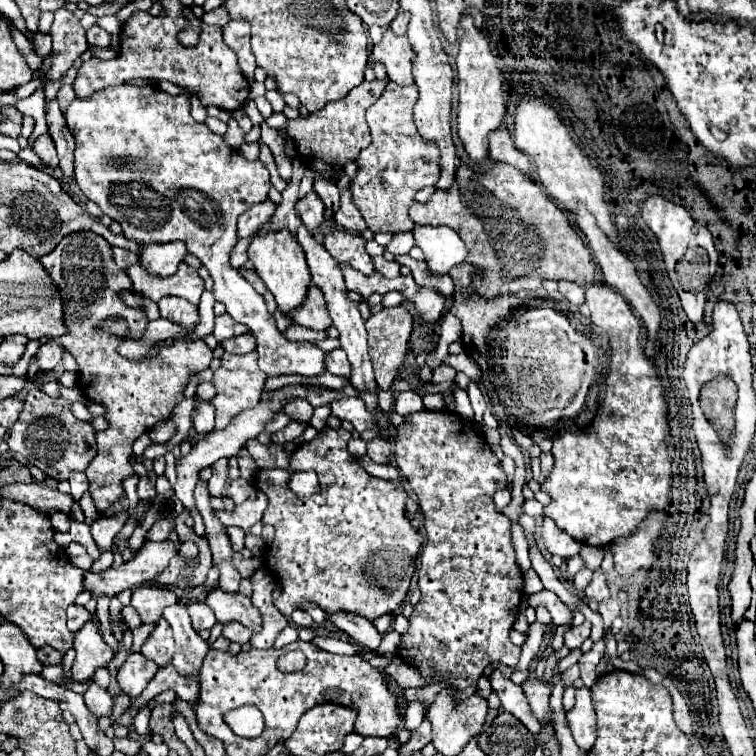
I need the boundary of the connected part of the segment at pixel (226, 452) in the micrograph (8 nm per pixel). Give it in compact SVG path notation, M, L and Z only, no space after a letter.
M348 384L344 390L326 390L326 392L308 392L304 386L286 386L286 388L280 388L280 390L274 390L270 392L270 402L260 402L254 410L244 410L242 414L238 414L238 418L232 418L232 422L224 428L224 430L214 430L212 434L204 436L202 440L196 442L196 446L192 446L190 454L188 456L180 456L176 458L176 476L178 476L178 488L182 488L182 504L190 510L190 516L192 518L198 518L198 508L194 508L194 486L196 486L196 478L200 474L202 468L208 468L212 466L218 458L224 458L224 456L234 456L238 454L238 450L242 448L242 444L250 438L256 438L264 428L264 422L268 422L276 410L280 410L282 406L282 400L290 398L290 396L296 396L296 398L306 398L312 406L324 406L336 398L346 398L346 396L358 396L356 388L352 384Z

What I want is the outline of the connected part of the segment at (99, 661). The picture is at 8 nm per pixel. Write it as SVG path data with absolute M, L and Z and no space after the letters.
M92 620L76 632L74 648L76 660L72 666L72 678L78 682L90 680L98 668L108 666L108 662L114 658L114 650L104 642L102 634L98 634L98 628Z

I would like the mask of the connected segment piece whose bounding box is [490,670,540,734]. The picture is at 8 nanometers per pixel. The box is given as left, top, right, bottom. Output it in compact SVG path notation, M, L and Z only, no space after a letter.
M494 670L494 674L490 676L492 682L492 690L498 694L502 708L510 714L514 714L532 734L540 732L540 722L532 716L530 704L526 702L526 696L522 692L522 688L518 684L514 684L510 678L506 678L500 670Z

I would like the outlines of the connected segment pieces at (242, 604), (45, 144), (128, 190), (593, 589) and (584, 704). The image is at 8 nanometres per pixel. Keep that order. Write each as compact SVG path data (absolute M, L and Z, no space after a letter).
M218 588L218 590L208 594L206 604L214 610L216 620L222 622L222 624L230 622L230 620L236 620L236 622L248 626L252 632L262 630L260 610L252 604L250 598L246 598L242 594L228 594L228 592L222 592Z
M44 134L36 140L36 146L34 146L34 152L52 168L58 166L58 156L56 156L56 150L54 150L54 142L50 138L50 134Z
M120 84L106 90L94 92L88 100L74 100L66 110L66 124L76 138L74 152L74 176L88 200L96 202L100 210L122 226L126 240L136 244L148 242L174 242L182 240L188 244L188 252L200 258L200 262L210 270L214 278L214 298L226 306L226 312L240 324L246 324L254 332L260 354L260 370L266 376L298 374L298 376L318 376L326 372L324 356L312 342L290 342L278 328L270 312L266 310L264 298L240 276L238 270L230 268L230 252L238 242L236 222L242 212L252 204L268 198L270 174L260 160L246 160L234 148L230 148L222 136L214 134L206 124L196 122L190 116L190 96L172 96L156 86L134 86Z
M596 570L596 572L594 572L594 578L592 578L592 582L588 584L588 588L586 588L584 594L586 594L586 598L594 598L594 600L598 600L598 602L602 602L602 600L606 600L606 598L610 596L608 584L606 584L606 576L604 576L602 570Z
M582 686L576 690L576 704L574 708L566 714L568 726L572 730L572 736L576 740L576 744L582 750L590 750L594 746L596 740L596 714L594 714L594 706L590 700L590 688Z

